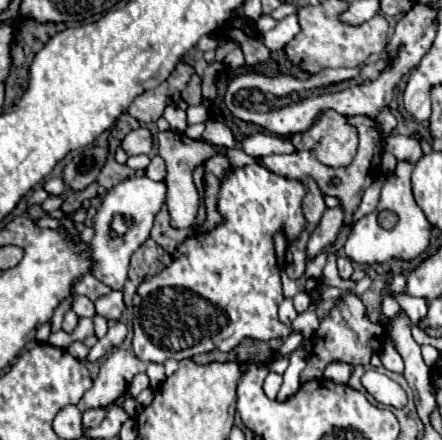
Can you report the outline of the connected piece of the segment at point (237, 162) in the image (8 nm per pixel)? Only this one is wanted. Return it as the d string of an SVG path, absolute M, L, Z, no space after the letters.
M226 149L228 151L228 157L230 157L230 165L232 167L244 167L244 165L250 165L250 163L256 163L254 157L246 155L242 149Z

